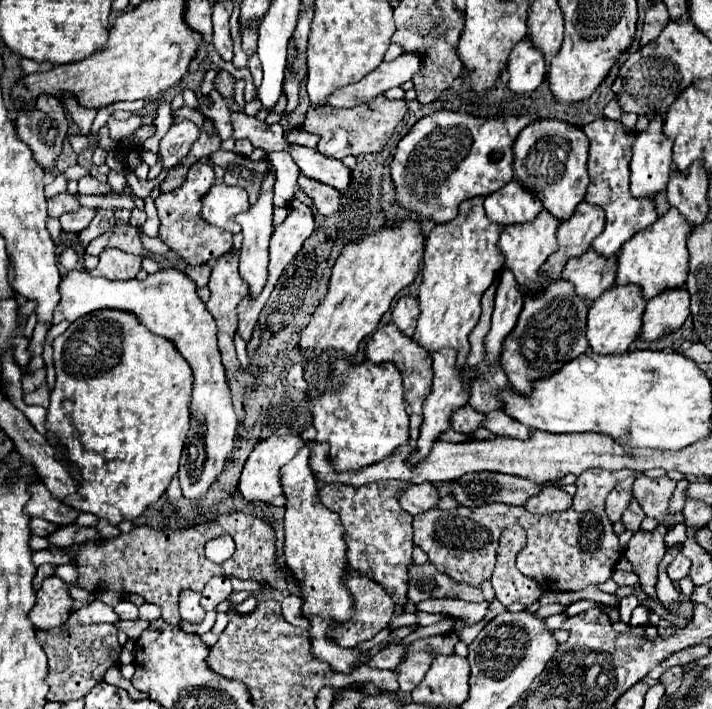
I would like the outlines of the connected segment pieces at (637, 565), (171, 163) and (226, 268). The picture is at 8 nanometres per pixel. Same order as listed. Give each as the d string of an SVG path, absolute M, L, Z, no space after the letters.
M658 524L652 532L636 532L632 540L628 542L624 556L632 562L634 572L640 576L642 590L646 596L654 598L656 596L656 580L658 580L658 564L666 554L664 546L664 536L666 536L666 526Z
M182 120L168 130L160 140L160 154L164 158L164 168L174 168L190 152L192 144L200 138L200 126L190 120Z
M232 254L220 256L216 260L216 264L212 266L208 288L210 288L212 296L206 302L206 308L216 320L216 326L218 326L218 348L220 348L220 354L222 354L222 364L226 368L226 376L232 378L238 372L238 368L240 368L240 362L238 362L236 350L234 350L234 334L236 334L236 328L238 328L236 306L240 304L240 300L244 300L248 296L248 284L238 274L238 258L234 258Z

